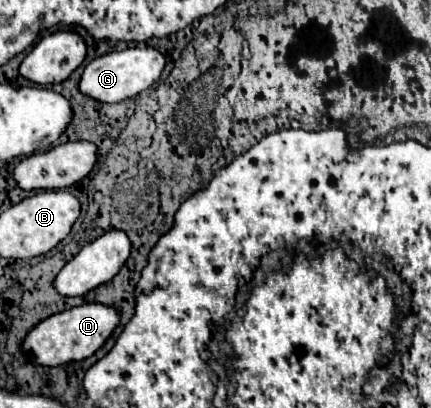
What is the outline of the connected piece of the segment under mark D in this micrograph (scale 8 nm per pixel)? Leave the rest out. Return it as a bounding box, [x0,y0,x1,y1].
[22,302,120,366]

